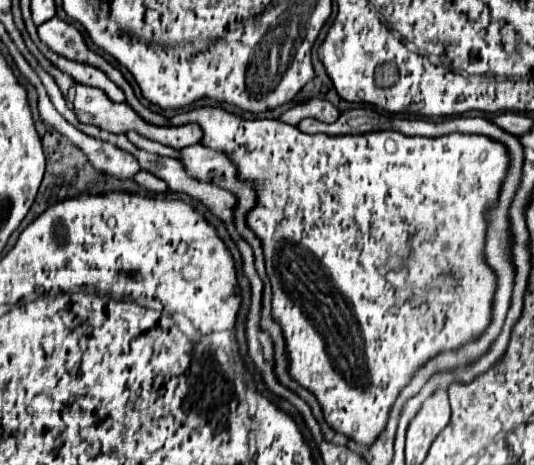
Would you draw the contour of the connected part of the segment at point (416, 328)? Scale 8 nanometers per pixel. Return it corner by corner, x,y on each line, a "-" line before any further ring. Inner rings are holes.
55,16
41,24
37,32
41,42
59,56
103,70
125,92
127,104
145,122
155,126
199,124
203,130
203,146
227,154
227,158
237,170
237,178
241,182
253,184
257,202
247,214
247,226
263,244
265,266
271,278
271,316
283,332
287,372
293,380
297,380
299,376
299,384
317,398
325,422
335,432
341,432
367,448
373,446
387,426
389,412
397,396
413,380
415,372
423,368
427,360
431,360
443,348
457,350
465,342
475,342
491,324
497,274
485,263
483,256
487,234
485,216
491,208
497,206
501,186
511,166
511,154
503,142
497,142
489,136
459,132
439,138
405,136
397,130
375,130
357,136
303,134
297,126
283,124
281,120
246,120
221,108
197,108
177,114
173,118
165,118
151,112
135,98
123,74
109,62
105,62
99,54
89,50
81,32
75,26
-
267,216
273,216
273,222
267,222
-
407,236
413,236
415,252
411,258
409,248
405,246
-
403,266
409,268
407,281
412,287
395,293
395,290
387,288
385,274
389,270
401,270
-
443,270
453,270
453,274
457,276
455,288
449,292
449,296
439,292
423,292
425,288
437,286
435,276
-
407,302
411,302
411,306
421,306
423,302
429,302
429,306
425,310
417,310
417,314
405,314
409,307
-
439,308
443,308
447,314
441,330
435,328
435,312

